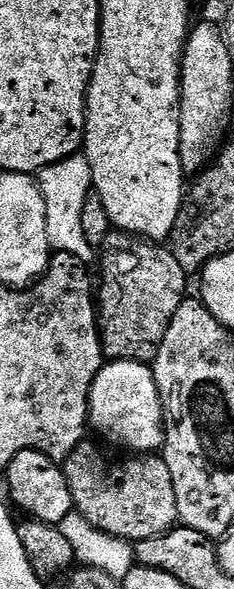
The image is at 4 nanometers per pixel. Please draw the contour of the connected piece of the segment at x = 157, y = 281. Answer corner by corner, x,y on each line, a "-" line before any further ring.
111,230
109,237
105,237
103,242
101,259
102,255
103,285
99,285
97,289
97,318
104,356
111,361
150,364
161,349
161,341
165,341
165,333
169,333
169,321
173,321
173,313
177,313
184,299
188,298
189,272
181,269
170,246
141,239
137,235
128,235
125,231

